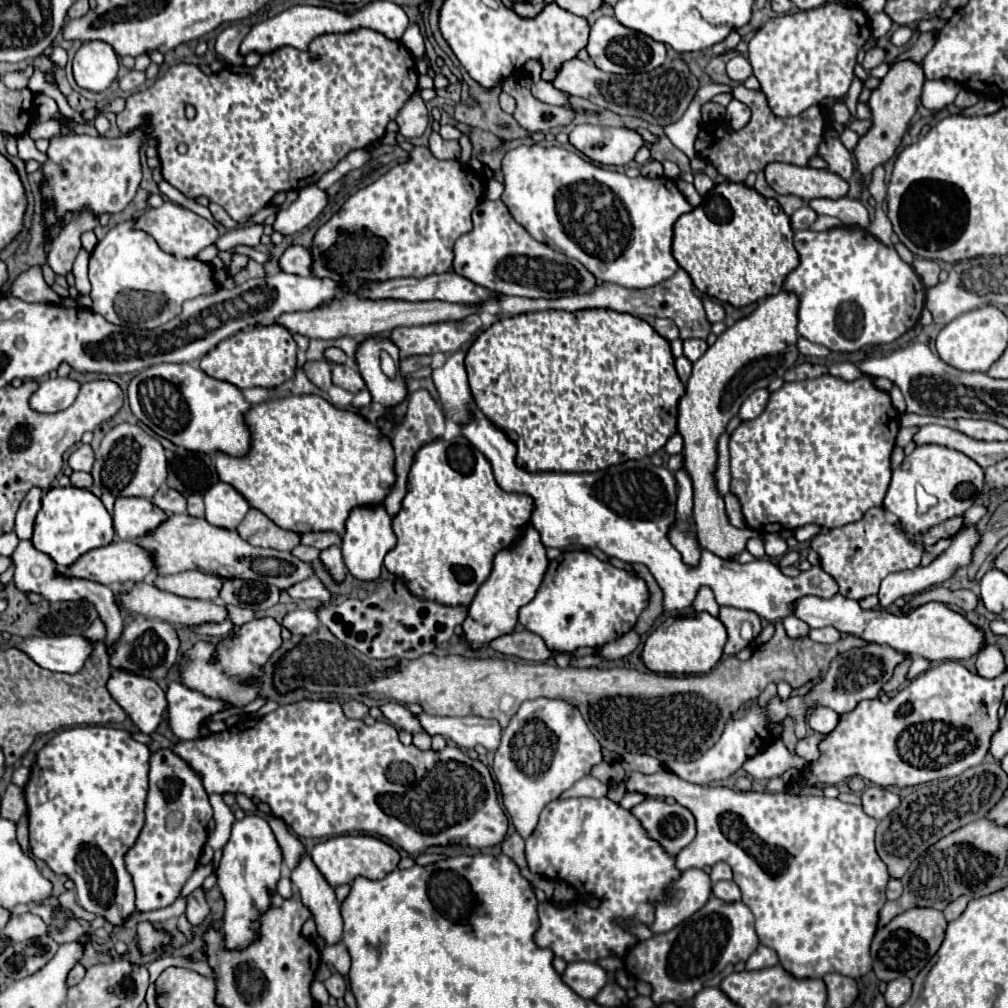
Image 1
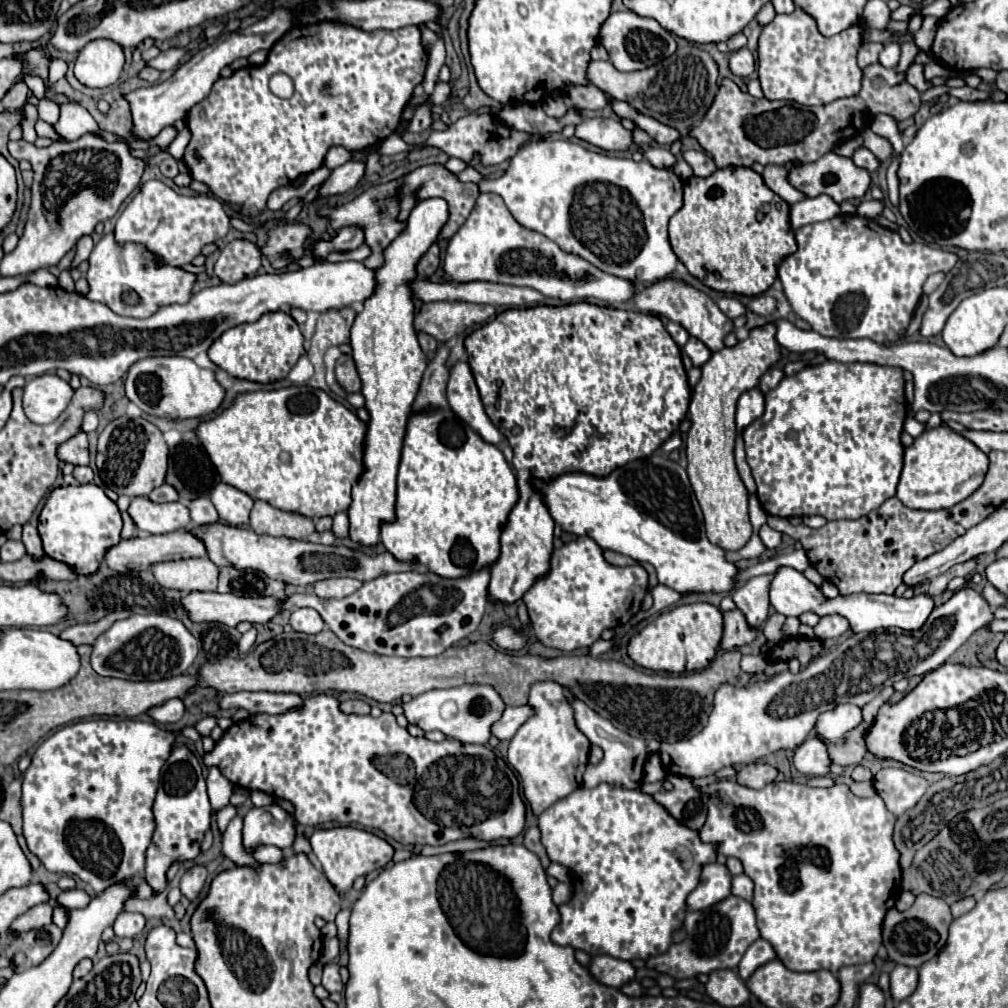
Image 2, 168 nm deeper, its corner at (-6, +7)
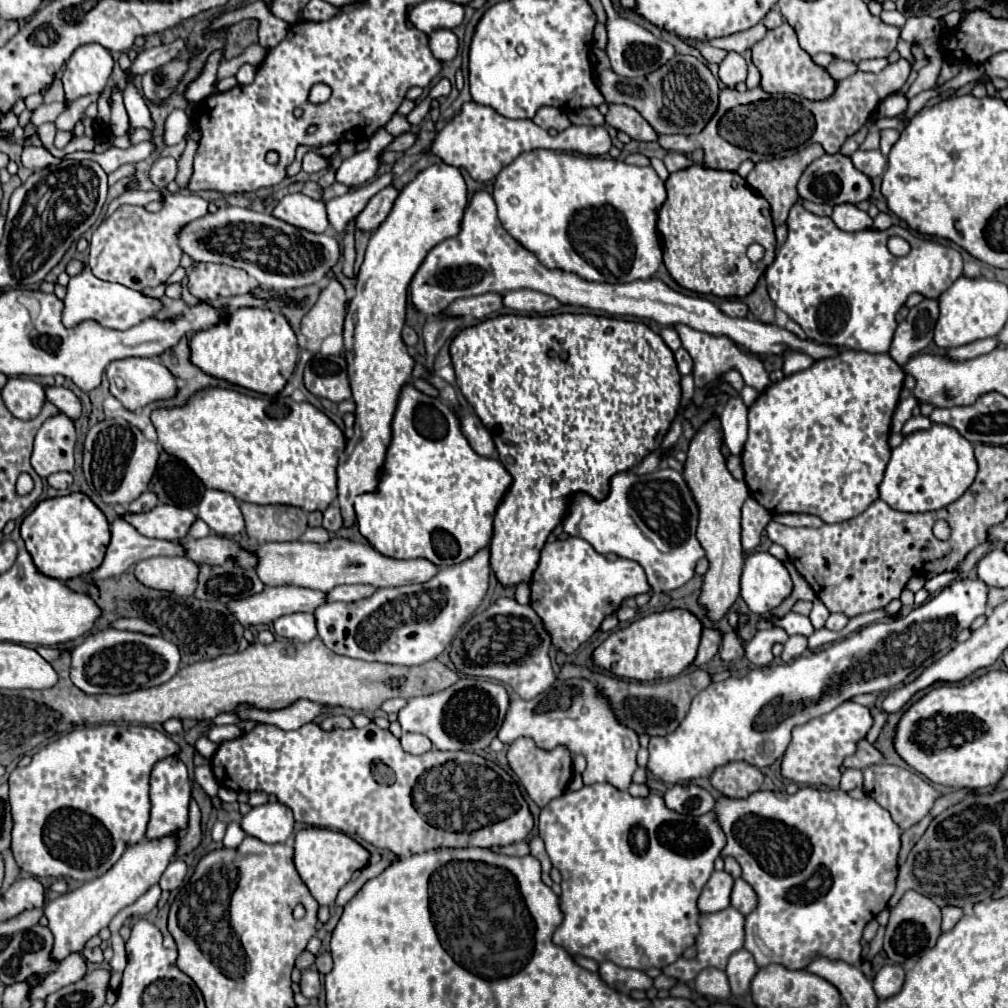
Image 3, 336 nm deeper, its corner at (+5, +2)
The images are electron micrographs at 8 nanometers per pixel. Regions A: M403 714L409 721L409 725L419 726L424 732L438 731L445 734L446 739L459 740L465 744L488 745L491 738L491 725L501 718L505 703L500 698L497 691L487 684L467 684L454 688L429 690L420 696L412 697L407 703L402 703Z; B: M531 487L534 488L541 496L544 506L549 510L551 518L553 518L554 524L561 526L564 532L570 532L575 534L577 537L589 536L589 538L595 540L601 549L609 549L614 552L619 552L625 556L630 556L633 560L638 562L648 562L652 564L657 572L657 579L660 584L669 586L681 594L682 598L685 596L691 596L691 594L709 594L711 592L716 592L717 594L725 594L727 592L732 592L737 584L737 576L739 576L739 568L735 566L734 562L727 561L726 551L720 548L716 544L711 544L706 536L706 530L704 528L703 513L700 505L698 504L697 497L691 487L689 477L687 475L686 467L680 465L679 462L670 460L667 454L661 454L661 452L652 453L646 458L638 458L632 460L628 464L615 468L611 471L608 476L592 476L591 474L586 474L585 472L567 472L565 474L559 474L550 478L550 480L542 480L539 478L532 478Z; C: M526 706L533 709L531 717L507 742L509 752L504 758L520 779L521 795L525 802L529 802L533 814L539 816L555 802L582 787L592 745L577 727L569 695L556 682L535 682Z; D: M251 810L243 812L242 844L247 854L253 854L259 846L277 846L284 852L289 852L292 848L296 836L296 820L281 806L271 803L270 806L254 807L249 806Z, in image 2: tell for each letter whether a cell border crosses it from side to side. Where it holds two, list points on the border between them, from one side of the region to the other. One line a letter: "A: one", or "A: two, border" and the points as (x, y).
A: one
B: one
C: one
D: one

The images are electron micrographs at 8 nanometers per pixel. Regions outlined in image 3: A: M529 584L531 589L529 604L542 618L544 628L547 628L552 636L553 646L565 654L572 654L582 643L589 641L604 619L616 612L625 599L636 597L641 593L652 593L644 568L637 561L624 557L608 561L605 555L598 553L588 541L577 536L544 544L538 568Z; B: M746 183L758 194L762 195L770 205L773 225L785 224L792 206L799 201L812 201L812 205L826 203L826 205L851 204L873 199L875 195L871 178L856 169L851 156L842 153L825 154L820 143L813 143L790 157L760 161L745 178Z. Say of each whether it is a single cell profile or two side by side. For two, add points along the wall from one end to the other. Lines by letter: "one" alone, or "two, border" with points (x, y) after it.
A: one
B: two, border (825, 154), (818, 156), (799, 176), (796, 189), (801, 200)

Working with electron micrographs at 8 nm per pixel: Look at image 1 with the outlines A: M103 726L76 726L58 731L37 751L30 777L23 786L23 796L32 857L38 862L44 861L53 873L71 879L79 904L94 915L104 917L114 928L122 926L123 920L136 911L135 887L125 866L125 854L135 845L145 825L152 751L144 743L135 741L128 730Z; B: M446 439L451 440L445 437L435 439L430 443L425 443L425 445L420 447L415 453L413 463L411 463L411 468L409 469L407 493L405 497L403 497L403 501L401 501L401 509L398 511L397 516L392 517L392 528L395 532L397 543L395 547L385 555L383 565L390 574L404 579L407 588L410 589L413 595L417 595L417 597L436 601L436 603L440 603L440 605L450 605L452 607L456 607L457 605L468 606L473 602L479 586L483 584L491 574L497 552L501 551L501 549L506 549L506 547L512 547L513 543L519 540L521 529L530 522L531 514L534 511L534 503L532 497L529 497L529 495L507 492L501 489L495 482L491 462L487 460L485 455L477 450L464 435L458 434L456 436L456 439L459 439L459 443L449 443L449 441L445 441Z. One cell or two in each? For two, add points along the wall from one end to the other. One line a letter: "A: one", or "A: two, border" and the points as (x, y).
A: one
B: one

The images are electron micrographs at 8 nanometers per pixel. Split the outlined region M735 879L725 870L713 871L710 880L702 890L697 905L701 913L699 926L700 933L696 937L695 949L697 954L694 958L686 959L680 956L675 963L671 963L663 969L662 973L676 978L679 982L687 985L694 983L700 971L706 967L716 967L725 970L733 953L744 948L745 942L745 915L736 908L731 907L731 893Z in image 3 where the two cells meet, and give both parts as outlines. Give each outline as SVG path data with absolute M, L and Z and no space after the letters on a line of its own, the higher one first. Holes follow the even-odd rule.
M725 870L713 871L697 902L700 913L714 913L731 907L734 882L735 879Z
M727 907L722 911L715 911L714 913L701 914L699 926L700 933L697 935L695 943L695 949L697 950L696 956L690 958L690 960L680 956L675 963L671 963L662 971L667 976L676 978L679 982L687 985L694 983L695 977L706 967L710 966L725 970L733 953L744 948L745 915L742 915L734 907Z

